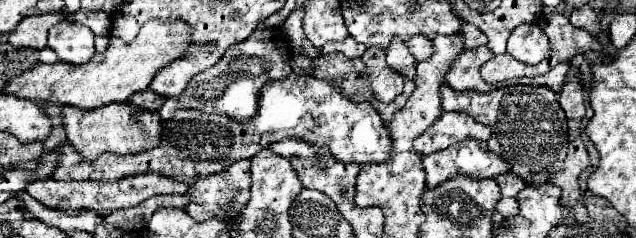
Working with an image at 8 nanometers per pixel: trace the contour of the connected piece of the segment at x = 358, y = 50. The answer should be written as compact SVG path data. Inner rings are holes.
M351 35L343 41L331 41L327 42L323 47L320 48L322 55L333 53L333 52L343 52L347 57L355 59L355 57L361 57L365 53L365 45L363 43L357 43Z

